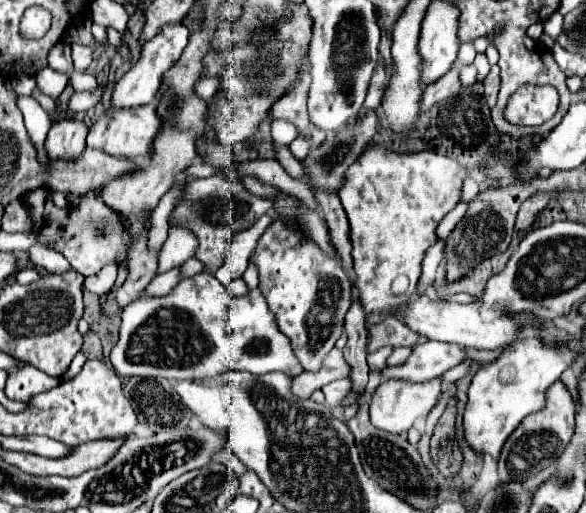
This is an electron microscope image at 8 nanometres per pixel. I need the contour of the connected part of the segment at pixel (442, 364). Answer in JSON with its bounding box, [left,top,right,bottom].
[381,341,465,381]

